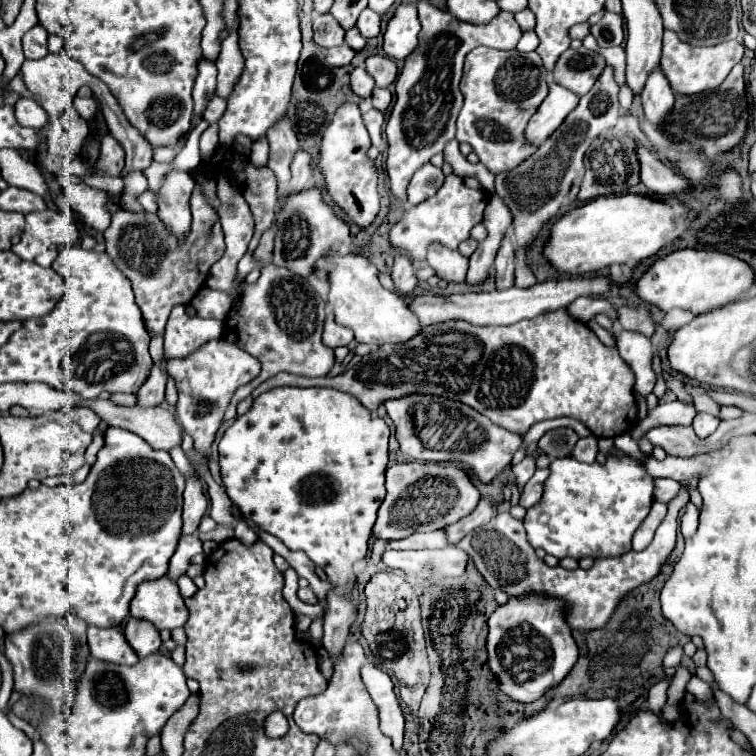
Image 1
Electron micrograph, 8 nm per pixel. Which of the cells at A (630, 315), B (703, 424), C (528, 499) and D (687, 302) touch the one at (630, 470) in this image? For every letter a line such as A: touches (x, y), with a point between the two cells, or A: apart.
A: apart
B: apart
C: touches (542, 491)
D: apart

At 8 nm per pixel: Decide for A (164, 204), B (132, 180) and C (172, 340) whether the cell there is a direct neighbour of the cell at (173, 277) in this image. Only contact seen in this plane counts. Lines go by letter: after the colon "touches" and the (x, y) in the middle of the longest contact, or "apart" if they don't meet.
A: touches (190, 223)
B: touches (130, 209)
C: touches (171, 313)

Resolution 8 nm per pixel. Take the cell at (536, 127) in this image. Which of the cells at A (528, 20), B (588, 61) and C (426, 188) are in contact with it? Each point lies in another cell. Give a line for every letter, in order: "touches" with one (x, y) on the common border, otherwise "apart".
A: apart
B: touches (565, 88)
C: apart

